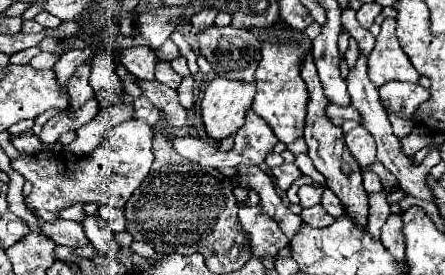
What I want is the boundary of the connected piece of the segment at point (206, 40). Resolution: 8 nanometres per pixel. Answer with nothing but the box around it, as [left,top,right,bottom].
[195,26,261,82]

